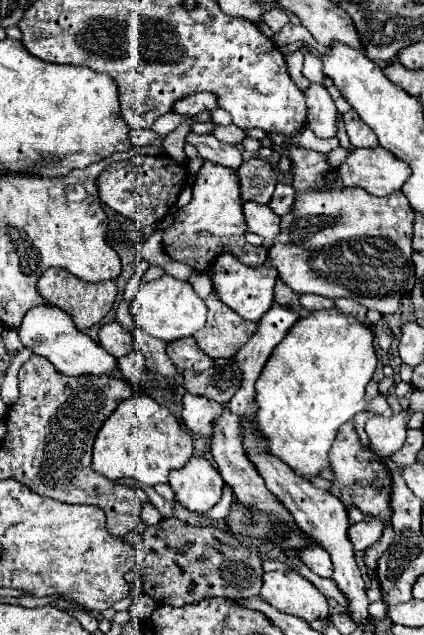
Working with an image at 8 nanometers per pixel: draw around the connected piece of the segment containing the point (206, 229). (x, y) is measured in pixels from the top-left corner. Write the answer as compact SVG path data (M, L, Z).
M204 161L192 185L192 201L178 209L174 223L164 231L162 247L170 259L190 265L198 273L206 273L220 253L232 253L244 265L260 267L266 261L266 249L254 247L244 239L246 221L242 213L240 185L232 169Z

